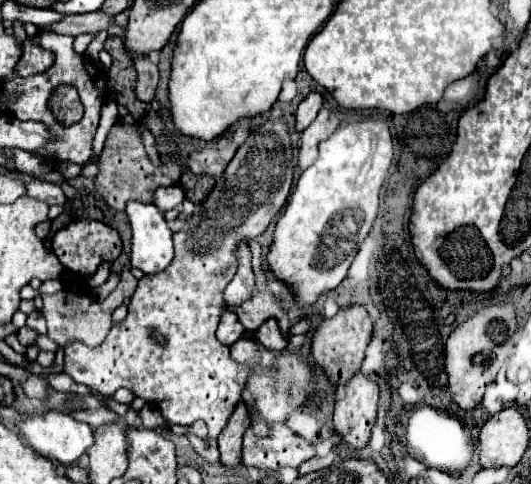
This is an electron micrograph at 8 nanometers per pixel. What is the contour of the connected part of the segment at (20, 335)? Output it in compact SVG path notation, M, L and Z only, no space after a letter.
M24 326L21 329L19 329L16 334L19 342L23 346L26 346L26 347L28 347L34 343L37 335L38 335L37 331L35 331L27 326Z

